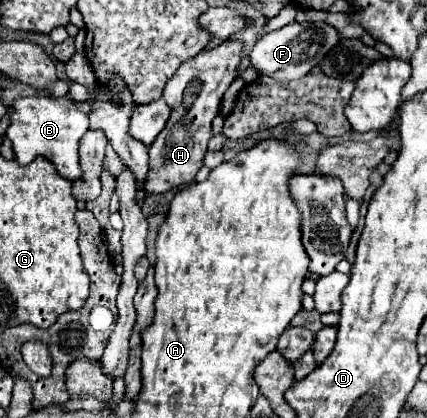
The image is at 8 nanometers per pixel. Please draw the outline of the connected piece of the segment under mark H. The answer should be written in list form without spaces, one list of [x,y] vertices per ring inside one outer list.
[[[228,38],[214,50],[202,50],[194,58],[186,60],[178,68],[178,74],[174,74],[174,78],[170,78],[170,82],[166,84],[164,100],[170,106],[172,114],[164,130],[148,148],[150,170],[144,184],[148,194],[160,194],[194,182],[194,176],[202,166],[202,158],[208,148],[208,140],[212,138],[212,120],[214,116],[218,116],[224,92],[238,76],[242,46],[244,44],[240,40]]]

